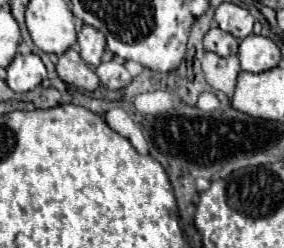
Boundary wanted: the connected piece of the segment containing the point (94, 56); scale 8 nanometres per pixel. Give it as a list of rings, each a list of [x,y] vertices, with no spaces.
[[[83,26],[81,32],[77,34],[79,48],[81,48],[81,58],[89,66],[97,66],[101,62],[101,54],[105,52],[105,36],[93,26]]]

